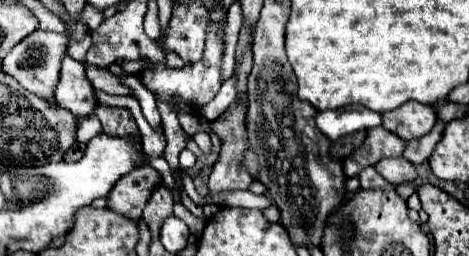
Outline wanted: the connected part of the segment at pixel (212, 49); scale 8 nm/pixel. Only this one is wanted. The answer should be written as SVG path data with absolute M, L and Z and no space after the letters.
M214 23L212 31L208 33L208 43L206 43L204 57L196 65L184 67L180 71L156 65L152 71L142 71L140 73L142 83L146 85L146 89L150 89L154 95L158 95L160 99L164 99L168 103L172 103L170 101L172 95L180 95L198 113L198 109L202 105L206 105L208 101L212 101L216 97L218 89L220 89L220 63L222 63L222 55L224 55L224 39L222 37L224 37L224 23Z

